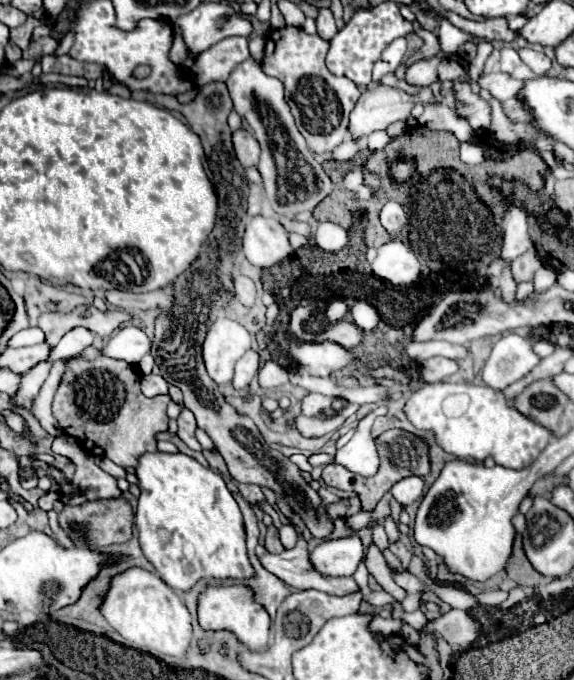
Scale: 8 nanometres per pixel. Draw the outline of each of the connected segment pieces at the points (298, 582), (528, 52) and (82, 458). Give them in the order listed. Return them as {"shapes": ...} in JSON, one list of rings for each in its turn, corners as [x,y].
{"shapes":[[[[301,536],[293,550],[283,550],[280,554],[266,553],[259,556],[259,562],[265,570],[275,574],[285,584],[299,590],[323,590],[327,594],[353,594],[359,590],[357,582],[349,578],[329,578],[315,572],[309,564],[307,540]]],[[[523,48],[523,50],[519,50],[519,56],[537,76],[545,76],[551,70],[551,58],[541,50]]],[[[63,438],[53,440],[53,453],[67,456],[75,464],[75,476],[71,480],[73,492],[71,494],[59,494],[63,504],[79,506],[89,500],[99,500],[99,498],[117,498],[121,492],[115,484],[115,478],[105,474],[93,460],[91,454],[87,454],[81,446],[77,444],[67,444]]]]}

